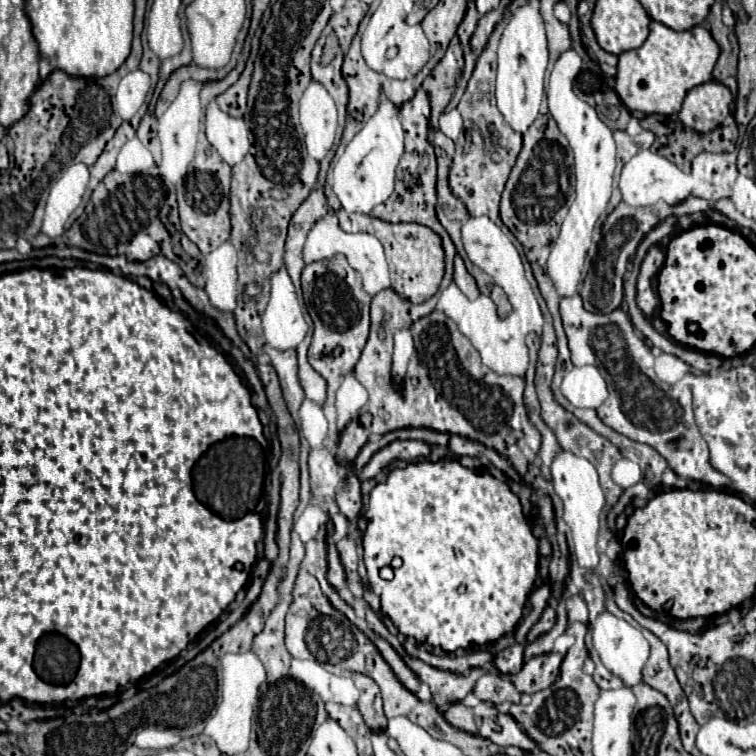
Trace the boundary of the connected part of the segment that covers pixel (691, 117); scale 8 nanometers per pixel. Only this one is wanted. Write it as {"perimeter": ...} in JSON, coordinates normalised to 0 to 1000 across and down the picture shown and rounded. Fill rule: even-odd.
{"perimeter":[[[951,107],[922,112],[909,123],[903,142],[898,147],[898,157],[903,165],[925,176],[943,173],[967,149],[967,134],[967,120]]]}

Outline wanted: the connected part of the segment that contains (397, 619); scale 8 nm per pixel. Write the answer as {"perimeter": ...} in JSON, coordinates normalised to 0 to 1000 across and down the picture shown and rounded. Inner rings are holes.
{"perimeter":[[[604,607],[602,610],[557,610],[557,612],[541,612],[533,620],[520,620],[509,639],[499,639],[488,652],[488,668],[485,668],[485,700],[480,705],[480,726],[483,726],[483,750],[488,763],[488,776],[496,787],[504,792],[504,808],[520,821],[520,827],[533,837],[536,843],[546,843],[554,851],[565,851],[570,856],[581,856],[591,864],[602,858],[620,858],[623,851],[631,851],[634,856],[665,843],[668,837],[679,835],[684,821],[692,813],[694,795],[700,784],[705,782],[708,766],[710,766],[710,713],[702,705],[702,694],[697,692],[687,657],[668,642],[665,636],[657,636],[647,626],[628,626],[626,620],[612,618]],[[528,734],[533,739],[533,747],[522,753],[520,769],[509,769],[501,763],[501,753],[515,747],[517,739]]]}

